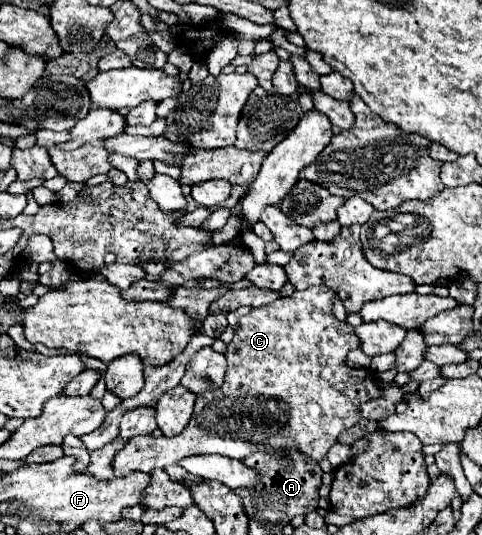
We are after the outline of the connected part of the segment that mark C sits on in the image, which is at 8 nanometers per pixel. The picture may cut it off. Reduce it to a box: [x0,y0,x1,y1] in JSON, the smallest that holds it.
[115,285,381,475]

